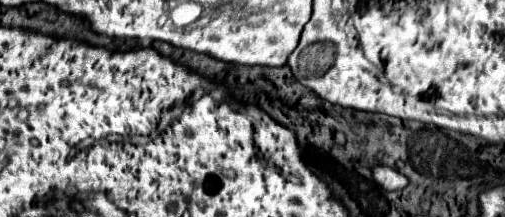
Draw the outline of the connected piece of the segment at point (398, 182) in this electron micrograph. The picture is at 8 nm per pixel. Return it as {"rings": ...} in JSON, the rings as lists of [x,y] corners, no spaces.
{"rings":[[[375,166],[373,176],[385,190],[401,190],[407,184],[407,178],[403,178],[403,174],[399,174],[387,166]]]}

